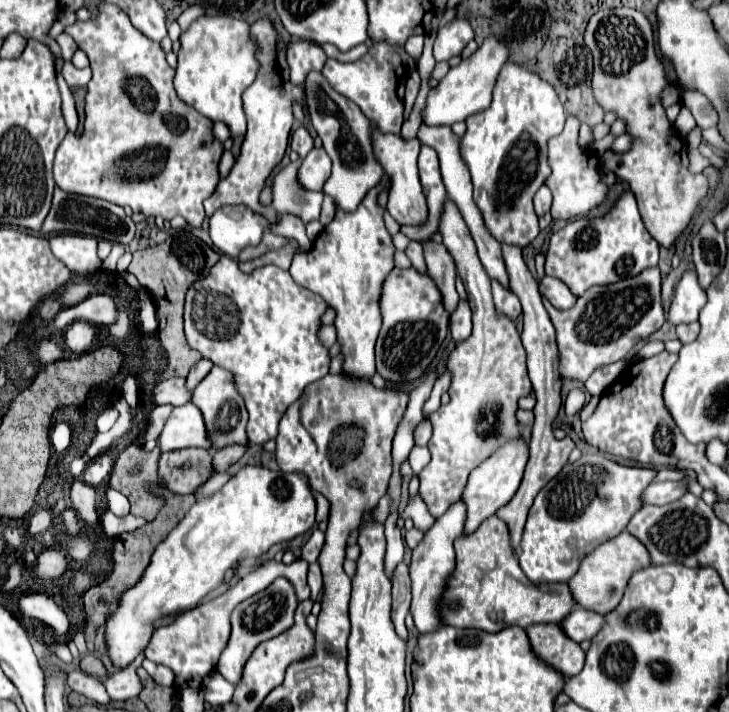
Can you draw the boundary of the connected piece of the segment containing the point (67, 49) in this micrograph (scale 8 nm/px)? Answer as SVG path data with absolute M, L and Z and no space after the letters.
M62 32L62 34L58 34L58 44L60 44L60 48L62 48L62 58L64 60L70 60L72 58L72 54L74 54L74 50L78 48L76 46L76 42L66 34L66 32Z

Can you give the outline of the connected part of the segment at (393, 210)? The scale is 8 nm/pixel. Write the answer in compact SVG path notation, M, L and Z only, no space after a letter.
M372 124L372 144L376 152L376 160L380 160L380 166L386 168L386 174L390 176L390 192L388 192L388 204L386 210L400 222L400 224L422 224L428 216L426 210L426 198L422 194L422 186L419 179L417 159L420 152L420 142L416 138L404 140L398 134L384 134L380 128Z

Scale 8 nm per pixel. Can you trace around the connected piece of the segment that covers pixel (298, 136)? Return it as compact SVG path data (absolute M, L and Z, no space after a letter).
M298 128L294 134L292 134L292 140L290 140L290 148L294 152L298 152L300 158L304 158L310 150L312 150L314 142L312 142L312 136L308 134L306 128Z

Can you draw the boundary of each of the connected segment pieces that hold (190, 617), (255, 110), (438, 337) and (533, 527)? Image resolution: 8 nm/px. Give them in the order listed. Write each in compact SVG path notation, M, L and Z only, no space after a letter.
M302 558L294 560L290 566L286 566L282 562L274 562L274 560L266 562L264 566L252 570L250 574L246 574L240 582L236 582L222 596L216 596L212 600L202 602L196 608L186 610L180 616L176 616L176 620L172 624L158 628L152 634L152 640L144 650L146 658L156 662L156 664L168 666L174 672L174 686L176 688L186 684L186 682L202 684L202 680L208 674L214 672L214 668L218 664L218 656L220 656L220 652L224 650L224 646L226 646L226 642L230 638L230 614L232 614L232 610L240 602L244 602L246 598L250 598L250 596L262 592L264 588L268 588L280 576L286 576L286 580L294 584L296 598L300 602L308 600L310 598L310 588L308 588L308 582L306 582L306 572L308 572L308 562L302 560Z
M268 20L254 22L252 36L256 38L258 46L262 48L262 52L258 52L258 60L262 66L260 66L260 72L258 72L254 84L242 94L244 112L248 118L248 132L244 136L240 154L238 154L232 170L228 172L226 178L222 178L218 182L214 194L204 202L204 208L206 208L206 216L212 216L218 208L222 208L226 204L244 204L244 206L252 208L254 212L264 214L270 222L274 222L277 216L270 213L270 206L260 204L260 192L262 192L268 176L272 174L272 170L284 158L290 128L294 122L292 102L294 100L304 102L304 92L302 92L302 86L292 86L288 80L288 74L290 74L288 64L286 64L288 42L276 34L272 24Z
M394 268L384 280L380 310L382 330L376 342L376 370L394 386L420 378L448 334L450 314L440 300L440 288L436 290L436 282L416 268Z
M584 454L580 460L566 464L562 472L542 488L528 514L518 554L520 568L528 576L528 580L532 580L534 584L568 582L578 572L580 560L588 556L588 552L592 552L604 540L618 536L628 526L628 520L642 508L644 488L648 488L654 482L656 474L658 470L654 468L622 466L618 462L604 458L602 454Z

